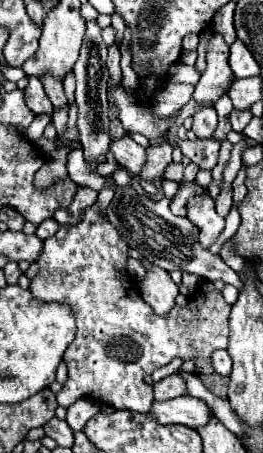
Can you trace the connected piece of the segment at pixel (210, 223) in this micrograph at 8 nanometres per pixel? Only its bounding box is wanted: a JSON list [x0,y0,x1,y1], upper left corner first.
[188,196,224,248]

